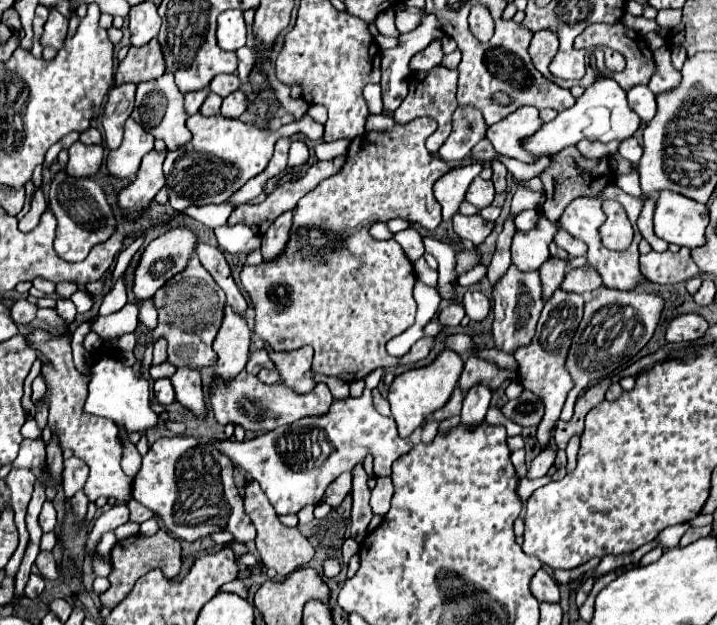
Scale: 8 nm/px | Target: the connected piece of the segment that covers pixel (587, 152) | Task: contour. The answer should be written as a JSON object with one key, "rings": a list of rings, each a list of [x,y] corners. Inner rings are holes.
{"rings":[[[585,139],[585,141],[579,141],[579,143],[577,143],[577,149],[579,149],[585,157],[589,157],[589,159],[599,159],[599,157],[607,157],[607,155],[617,153],[619,143],[613,141],[613,143],[609,143],[609,145],[601,145],[599,141],[589,141],[589,139]]]}

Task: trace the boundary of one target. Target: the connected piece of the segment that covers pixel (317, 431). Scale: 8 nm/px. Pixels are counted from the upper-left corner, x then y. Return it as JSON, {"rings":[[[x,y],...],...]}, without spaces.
{"rings":[[[375,369],[365,377],[365,391],[359,399],[333,401],[329,413],[321,417],[305,417],[293,425],[277,427],[251,441],[237,443],[233,439],[215,441],[213,445],[233,463],[241,465],[265,491],[279,515],[297,513],[305,505],[317,505],[325,489],[345,471],[351,471],[367,453],[375,457],[375,477],[391,475],[391,465],[413,449],[409,439],[397,435],[395,421],[377,413],[373,405],[373,389],[379,385],[383,369]]]}

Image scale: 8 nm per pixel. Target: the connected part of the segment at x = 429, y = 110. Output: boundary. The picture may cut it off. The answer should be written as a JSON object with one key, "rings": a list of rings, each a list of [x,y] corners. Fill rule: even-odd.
{"rings":[[[437,65],[431,69],[431,73],[413,73],[409,77],[409,95],[395,111],[395,123],[403,125],[403,123],[413,121],[415,117],[433,117],[439,123],[439,127],[429,137],[429,151],[437,153],[437,149],[445,143],[445,139],[451,133],[451,115],[457,109],[455,93],[457,93],[457,71],[451,71],[443,65]]]}

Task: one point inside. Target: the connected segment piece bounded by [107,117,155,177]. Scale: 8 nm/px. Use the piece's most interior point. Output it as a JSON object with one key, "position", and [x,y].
{"position":[123,162]}

